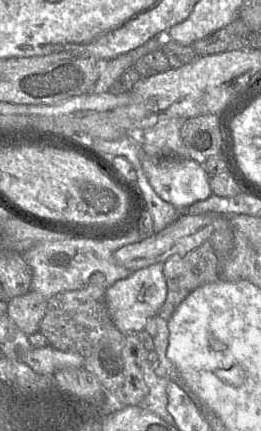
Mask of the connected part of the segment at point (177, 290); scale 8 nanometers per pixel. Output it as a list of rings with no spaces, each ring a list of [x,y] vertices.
[[[209,240],[185,255],[168,258],[163,273],[167,295],[157,315],[167,321],[192,291],[221,278],[219,259]]]

